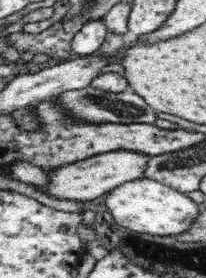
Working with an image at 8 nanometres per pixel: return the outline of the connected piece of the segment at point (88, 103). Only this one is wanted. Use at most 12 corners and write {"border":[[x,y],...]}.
{"border":[[88,85],[58,101],[82,121],[151,124],[158,112],[136,93]]}

